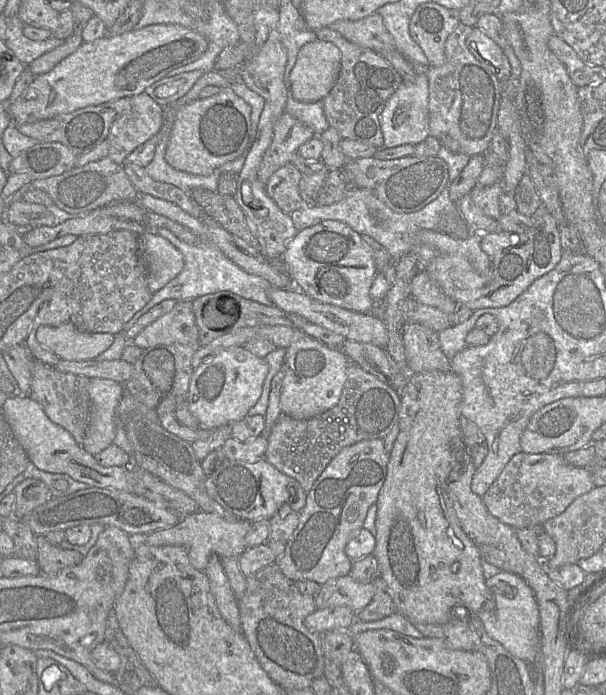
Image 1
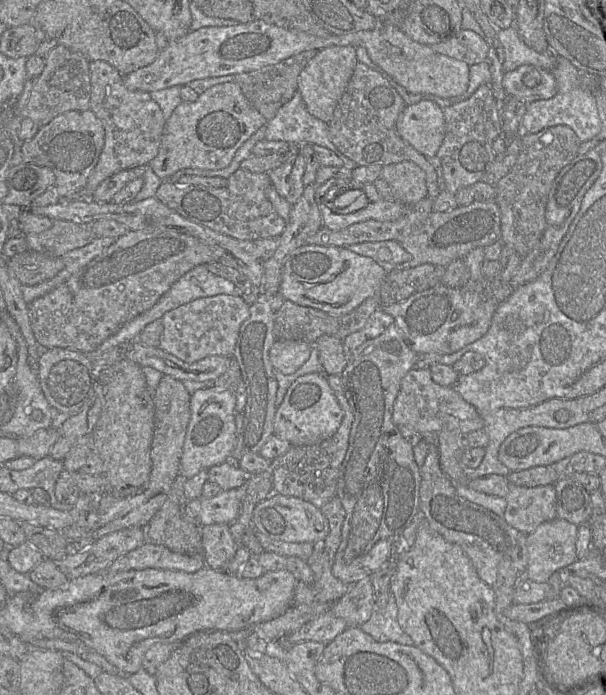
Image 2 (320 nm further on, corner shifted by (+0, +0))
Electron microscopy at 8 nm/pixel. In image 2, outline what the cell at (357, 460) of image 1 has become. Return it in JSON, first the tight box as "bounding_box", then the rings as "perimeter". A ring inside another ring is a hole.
{"bounding_box":[332,323,420,586],"perimeter":[[[393,323],[378,337],[367,339],[347,360],[341,374],[344,394],[353,414],[345,458],[339,468],[336,497],[340,499],[345,519],[341,529],[341,541],[332,565],[333,575],[351,586],[368,578],[362,561],[380,540],[400,535],[419,512],[420,468],[415,462],[413,447],[401,436],[392,421],[392,410],[400,390],[401,380],[414,367],[417,355],[405,342],[400,330]]]}

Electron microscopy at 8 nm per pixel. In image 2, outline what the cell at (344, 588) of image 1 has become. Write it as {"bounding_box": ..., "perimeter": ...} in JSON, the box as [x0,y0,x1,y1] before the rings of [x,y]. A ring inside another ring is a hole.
{"bounding_box":[285,610,347,646],"perimeter":[[[330,610],[288,635],[285,642],[289,646],[306,641],[316,641],[328,644],[347,627],[347,622],[344,619],[335,616],[332,610]]]}

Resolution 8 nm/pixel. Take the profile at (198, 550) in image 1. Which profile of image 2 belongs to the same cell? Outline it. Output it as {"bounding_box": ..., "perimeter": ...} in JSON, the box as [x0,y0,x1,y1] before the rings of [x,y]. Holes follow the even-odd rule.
{"bounding_box":[104,541,205,574],"perimeter":[[[146,541],[140,547],[115,559],[104,572],[116,574],[128,570],[157,568],[194,573],[205,566],[203,554],[179,554],[163,545]]]}

